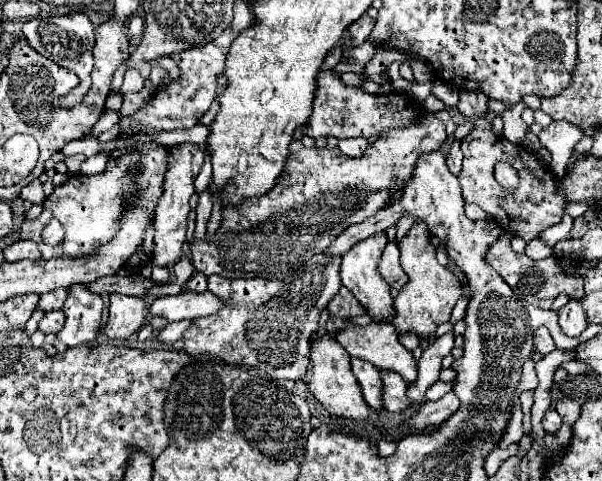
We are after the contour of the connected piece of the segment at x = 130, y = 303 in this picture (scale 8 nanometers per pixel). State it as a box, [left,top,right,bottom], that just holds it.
[104,294,148,340]

